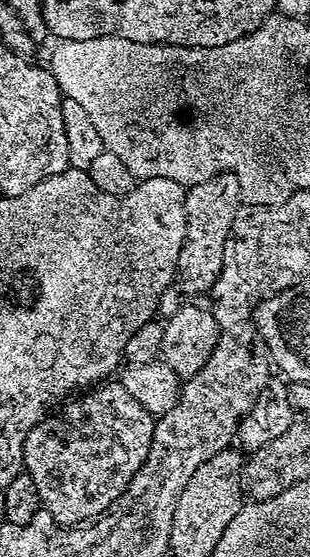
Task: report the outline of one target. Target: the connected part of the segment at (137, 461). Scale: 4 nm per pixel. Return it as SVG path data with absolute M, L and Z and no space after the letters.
M111 382L96 386L64 402L58 410L48 414L46 419L38 423L29 433L29 437L25 437L23 471L37 489L42 510L46 511L60 528L75 529L78 528L75 527L78 523L87 525L106 515L116 501L123 498L151 448L156 416L150 415L124 389L122 382Z

